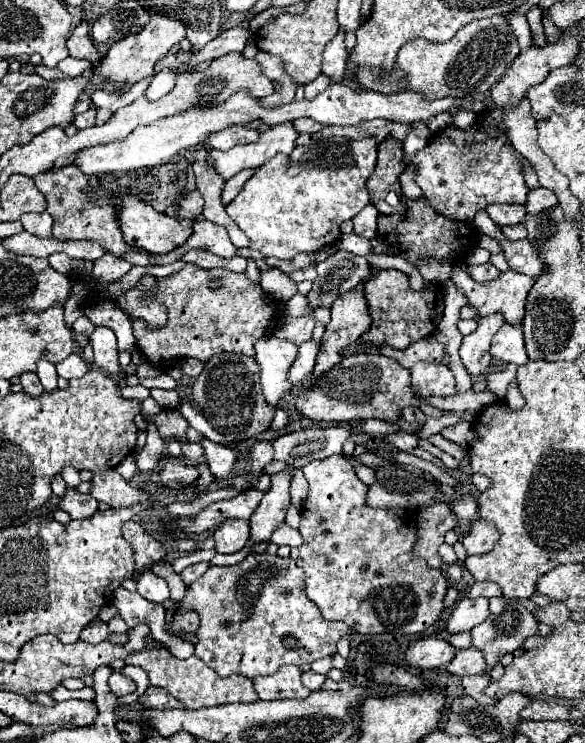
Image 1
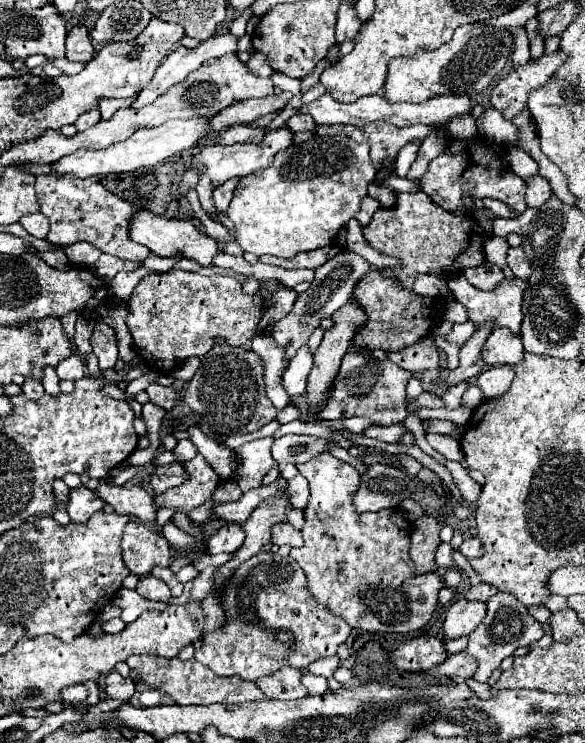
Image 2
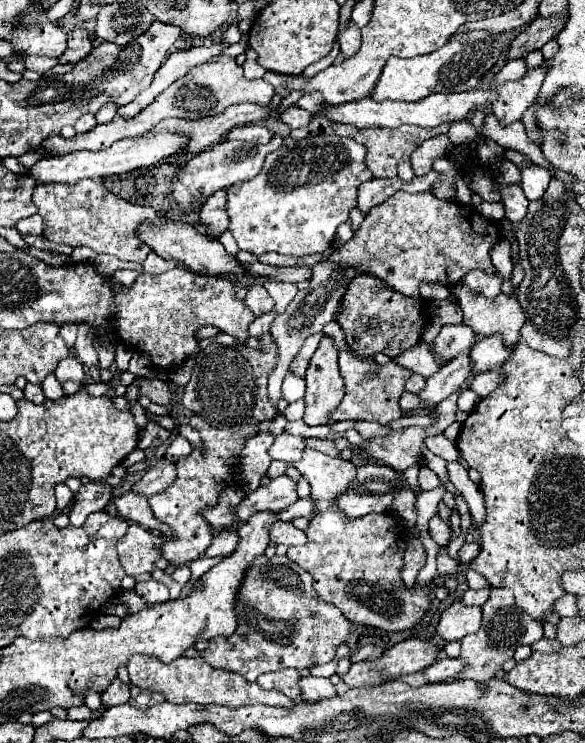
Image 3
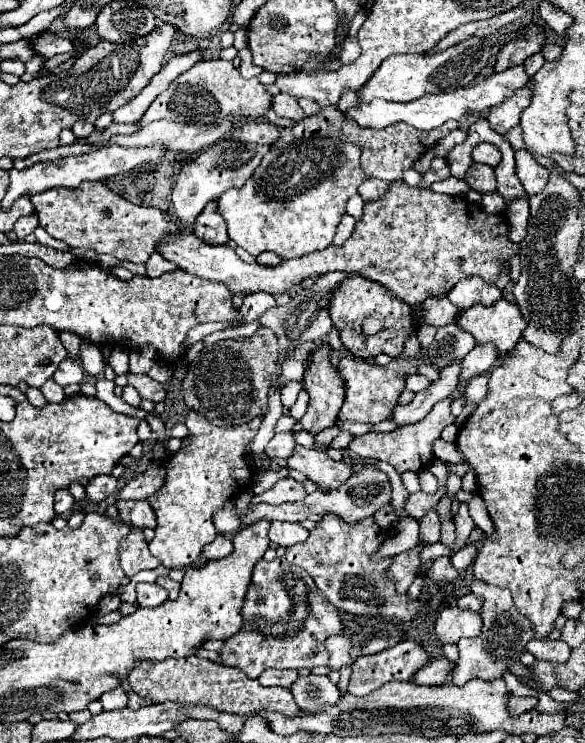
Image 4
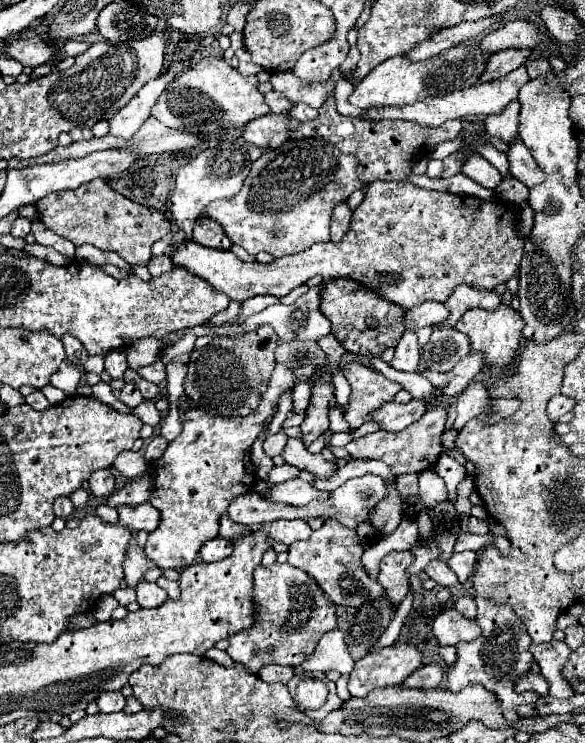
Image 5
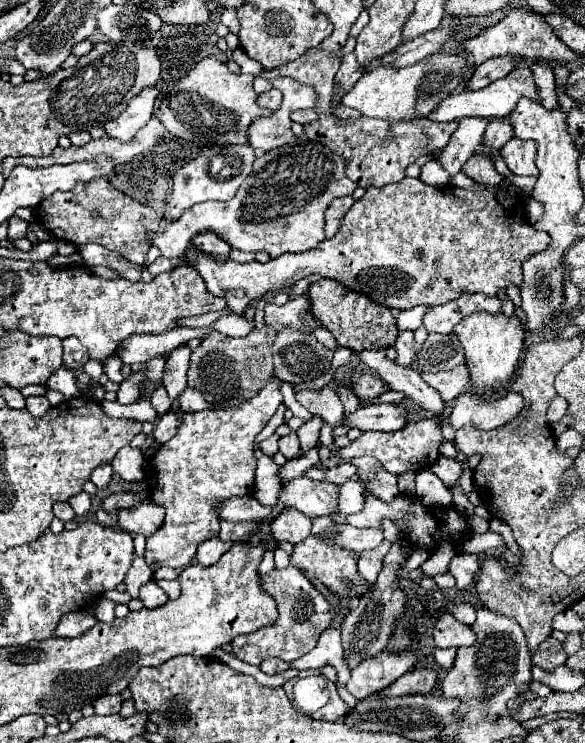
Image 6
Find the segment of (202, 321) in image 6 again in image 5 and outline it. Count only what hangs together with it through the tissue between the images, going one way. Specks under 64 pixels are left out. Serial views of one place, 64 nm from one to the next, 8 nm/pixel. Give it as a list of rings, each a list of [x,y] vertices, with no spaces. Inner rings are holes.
[[[231,300],[229,303],[228,308],[217,314],[214,315],[210,320],[209,320],[209,324],[216,324],[216,326],[220,326],[225,322],[229,322],[234,320],[234,318],[236,318],[236,316],[238,316],[239,311],[241,309],[241,303]]]

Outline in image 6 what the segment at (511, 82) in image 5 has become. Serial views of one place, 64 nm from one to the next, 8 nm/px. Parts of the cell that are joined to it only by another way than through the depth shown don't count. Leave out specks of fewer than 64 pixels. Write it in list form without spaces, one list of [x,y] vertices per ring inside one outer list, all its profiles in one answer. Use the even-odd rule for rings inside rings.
[[[518,66],[516,70],[512,70],[508,76],[504,76],[502,80],[496,80],[492,84],[488,84],[482,90],[468,90],[468,92],[460,92],[460,94],[452,94],[448,98],[444,98],[426,118],[436,120],[436,122],[450,122],[450,120],[462,120],[468,116],[478,116],[478,118],[490,118],[490,116],[508,116],[512,112],[512,108],[516,108],[518,100],[522,96],[528,96],[532,100],[540,100],[538,96],[538,88],[534,84],[532,72],[528,66]]]

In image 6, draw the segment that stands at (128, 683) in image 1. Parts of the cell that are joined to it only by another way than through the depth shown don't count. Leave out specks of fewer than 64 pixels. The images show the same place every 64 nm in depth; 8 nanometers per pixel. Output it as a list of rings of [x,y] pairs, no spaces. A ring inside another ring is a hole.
[[[106,694],[94,702],[94,710],[100,716],[116,714],[116,712],[120,712],[120,708],[122,708],[122,696],[120,694]]]

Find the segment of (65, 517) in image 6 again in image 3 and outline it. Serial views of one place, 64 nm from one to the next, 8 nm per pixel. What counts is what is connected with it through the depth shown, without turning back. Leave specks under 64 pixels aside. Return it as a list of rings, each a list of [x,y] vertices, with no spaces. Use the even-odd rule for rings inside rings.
[[[56,484],[56,502],[58,502],[58,510],[66,510],[72,504],[72,492],[66,484]]]

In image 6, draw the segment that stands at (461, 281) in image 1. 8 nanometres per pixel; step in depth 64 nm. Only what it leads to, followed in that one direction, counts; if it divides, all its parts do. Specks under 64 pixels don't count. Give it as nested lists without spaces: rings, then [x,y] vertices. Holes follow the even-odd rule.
[[[474,312],[466,316],[454,326],[454,332],[460,336],[466,352],[466,364],[472,378],[472,390],[478,394],[496,390],[500,384],[508,382],[518,366],[518,356],[524,346],[524,328],[516,316],[488,314],[488,312]]]

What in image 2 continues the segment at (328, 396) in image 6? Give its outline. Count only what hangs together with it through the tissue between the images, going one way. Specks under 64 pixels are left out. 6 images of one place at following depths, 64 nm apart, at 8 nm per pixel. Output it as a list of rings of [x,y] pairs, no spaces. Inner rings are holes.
[[[396,424],[396,426],[372,426],[364,434],[368,438],[378,438],[382,442],[396,444],[396,440],[400,440],[400,436],[404,436],[404,432],[408,432],[408,430],[402,424]]]

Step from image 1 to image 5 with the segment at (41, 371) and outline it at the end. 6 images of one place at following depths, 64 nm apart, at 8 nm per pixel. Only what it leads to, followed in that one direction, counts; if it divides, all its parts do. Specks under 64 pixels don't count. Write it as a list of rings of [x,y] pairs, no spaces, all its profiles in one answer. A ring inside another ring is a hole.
[[[46,384],[44,388],[42,388],[42,394],[48,398],[48,402],[50,404],[58,404],[58,402],[62,402],[66,396],[64,396],[64,392],[60,392],[58,388],[54,388],[52,384]]]

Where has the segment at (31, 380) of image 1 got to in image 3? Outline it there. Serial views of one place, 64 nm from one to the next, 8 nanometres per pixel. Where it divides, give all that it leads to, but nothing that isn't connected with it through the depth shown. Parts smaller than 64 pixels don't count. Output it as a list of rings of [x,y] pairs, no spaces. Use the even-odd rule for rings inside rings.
[[[26,384],[26,388],[24,388],[24,398],[30,400],[30,402],[34,402],[34,404],[42,404],[46,396],[44,396],[44,392],[42,392],[40,386],[36,386],[36,384]]]

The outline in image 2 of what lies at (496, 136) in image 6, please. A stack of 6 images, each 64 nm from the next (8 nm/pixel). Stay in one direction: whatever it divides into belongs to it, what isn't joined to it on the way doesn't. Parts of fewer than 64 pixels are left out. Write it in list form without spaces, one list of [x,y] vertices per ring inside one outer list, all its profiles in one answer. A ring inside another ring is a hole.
[[[560,50],[544,54],[538,60],[530,58],[526,64],[516,66],[492,88],[490,94],[492,106],[500,110],[506,120],[512,120],[518,112],[526,108],[528,94],[544,86],[558,66],[560,66]]]

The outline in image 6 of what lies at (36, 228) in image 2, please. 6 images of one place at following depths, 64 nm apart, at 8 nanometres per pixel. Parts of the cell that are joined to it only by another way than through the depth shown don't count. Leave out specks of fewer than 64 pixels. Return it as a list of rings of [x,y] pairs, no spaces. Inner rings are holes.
[[[12,216],[12,218],[10,218],[10,228],[8,228],[8,236],[10,236],[12,240],[24,238],[24,236],[26,236],[26,230],[28,230],[28,222],[26,222],[26,220],[20,220],[18,216]]]

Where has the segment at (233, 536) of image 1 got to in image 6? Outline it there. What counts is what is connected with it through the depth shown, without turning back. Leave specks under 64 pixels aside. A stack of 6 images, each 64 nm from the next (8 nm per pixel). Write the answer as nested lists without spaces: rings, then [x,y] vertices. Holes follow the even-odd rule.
[[[212,538],[212,540],[204,542],[204,544],[200,544],[200,548],[196,552],[196,562],[202,564],[202,566],[216,564],[220,560],[220,556],[226,554],[230,548],[232,548],[230,542],[222,542],[220,538]]]

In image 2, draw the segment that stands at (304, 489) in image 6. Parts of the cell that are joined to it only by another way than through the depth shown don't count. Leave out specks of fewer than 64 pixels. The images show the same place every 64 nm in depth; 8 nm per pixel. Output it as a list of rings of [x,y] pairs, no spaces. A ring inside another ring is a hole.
[[[278,478],[276,482],[272,482],[270,486],[260,486],[256,490],[248,490],[240,496],[240,500],[236,502],[226,502],[226,504],[218,504],[214,506],[214,510],[210,512],[214,520],[224,520],[224,522],[240,522],[244,524],[248,520],[248,516],[254,512],[256,506],[260,506],[266,498],[274,496],[278,492],[278,488],[288,488],[288,480]]]

